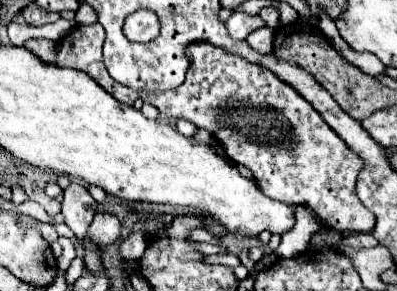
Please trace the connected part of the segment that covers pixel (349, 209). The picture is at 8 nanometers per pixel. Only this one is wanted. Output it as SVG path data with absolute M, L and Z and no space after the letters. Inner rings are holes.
M193 43L193 45L189 45L186 48L185 55L187 59L189 59L189 69L187 69L185 83L179 85L177 89L171 89L171 91L151 91L151 101L143 101L143 103L155 105L155 107L159 109L159 113L165 115L165 117L187 119L187 121L195 123L199 129L209 131L209 133L223 145L223 149L227 151L227 155L229 155L231 161L241 163L241 165L245 165L245 167L249 167L249 169L253 171L257 185L259 185L261 191L263 191L265 195L269 195L271 199L277 199L277 201L283 201L283 203L289 203L289 205L311 205L311 209L315 211L315 215L319 217L319 221L323 223L323 227L331 227L331 229L337 229L337 231L355 231L355 233L369 233L369 231L373 231L375 217L373 217L373 213L365 211L363 203L361 203L359 197L355 195L355 181L357 181L357 175L359 175L359 173L363 171L363 167L365 167L365 165L363 165L363 159L361 159L357 153L353 153L353 151L345 145L345 141L343 141L343 139L321 119L321 115L311 107L309 101L305 101L291 85L287 85L285 81L281 81L279 77L275 77L275 75L273 75L271 71L267 71L265 67L255 65L255 63L249 63L247 59L243 59L243 57L239 57L239 55L233 55L233 53L225 51L225 49L219 49L219 47L215 47L215 45L209 45L209 43ZM237 101L239 101L239 113L225 113L225 109L233 107L233 103L237 103ZM229 119L231 119L231 121L239 119L239 123L229 125L229 123L227 123Z

